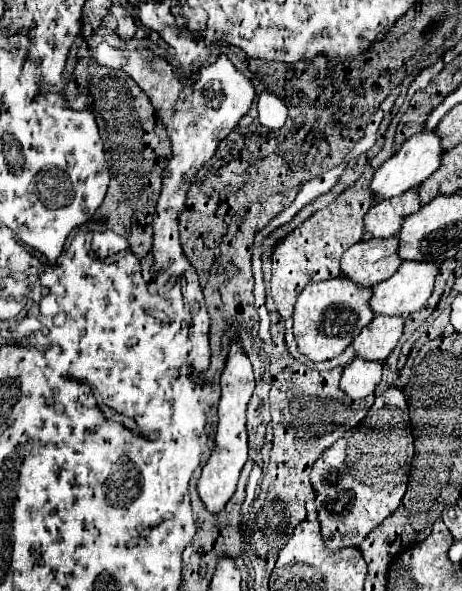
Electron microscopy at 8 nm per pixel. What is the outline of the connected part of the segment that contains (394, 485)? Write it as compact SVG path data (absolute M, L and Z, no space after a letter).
M391 385L375 399L367 417L325 449L313 463L311 485L317 493L315 505L327 549L359 547L367 533L399 507L407 489L411 459L413 431L407 399L403 389Z

